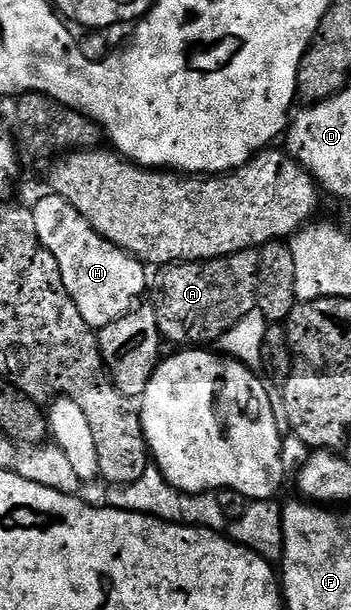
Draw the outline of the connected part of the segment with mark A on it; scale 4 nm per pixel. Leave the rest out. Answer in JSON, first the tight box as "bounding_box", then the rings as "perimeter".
{"bounding_box":[150,251,259,346],"perimeter":[[[259,251],[235,252],[219,256],[217,260],[198,260],[166,264],[155,269],[150,276],[150,305],[156,312],[157,326],[165,341],[176,346],[208,346],[220,339],[228,330],[240,322],[246,314],[256,310],[256,287],[258,286]]]}

